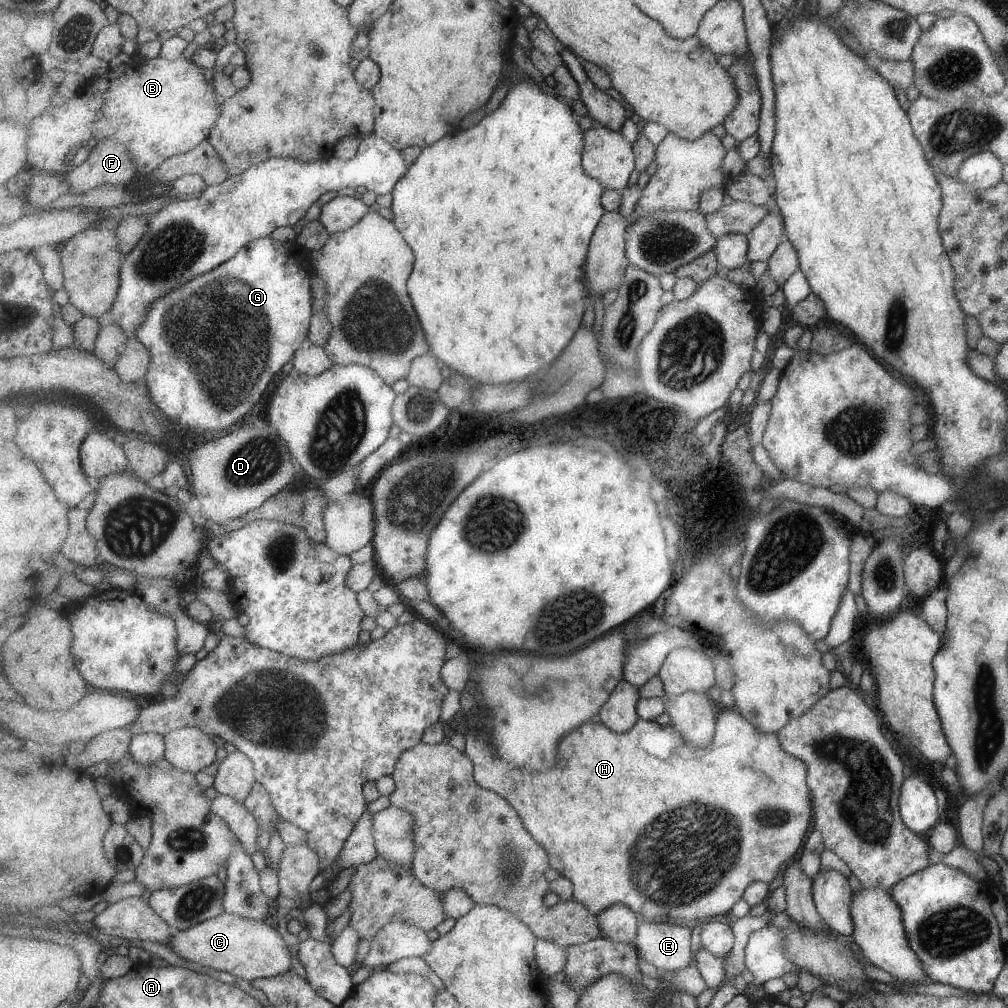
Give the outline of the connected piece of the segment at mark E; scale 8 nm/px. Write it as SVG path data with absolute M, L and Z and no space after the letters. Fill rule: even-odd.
M642 919L633 944L638 948L640 956L654 965L659 973L673 974L688 967L693 960L691 928L687 926Z

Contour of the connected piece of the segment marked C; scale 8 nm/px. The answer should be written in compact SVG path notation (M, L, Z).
M227 911L187 930L175 930L174 942L169 948L186 960L219 972L229 972L250 983L257 979L276 977L292 969L293 956L289 944L277 928L263 922L263 919L250 919Z

